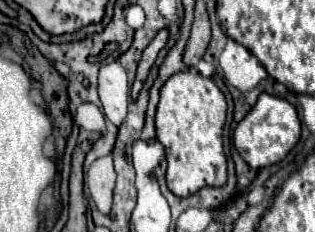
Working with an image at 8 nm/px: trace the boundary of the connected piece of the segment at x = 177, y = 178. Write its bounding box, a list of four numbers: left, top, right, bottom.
[156,70,226,196]

